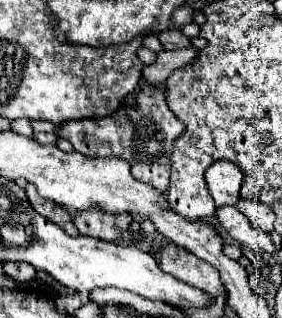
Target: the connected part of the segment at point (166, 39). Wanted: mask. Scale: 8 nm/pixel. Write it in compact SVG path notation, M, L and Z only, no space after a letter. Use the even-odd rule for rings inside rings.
M178 29L162 31L162 33L158 33L158 39L160 39L162 47L164 47L164 49L168 49L168 51L184 49L184 47L192 47L190 39L188 39L188 37L184 37L184 35L182 35L182 31L178 31ZM184 39L186 39L186 41L184 41Z

